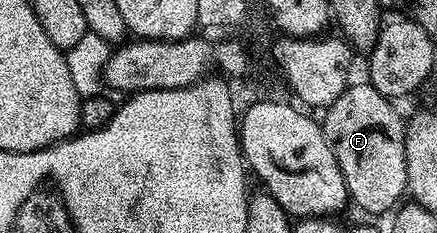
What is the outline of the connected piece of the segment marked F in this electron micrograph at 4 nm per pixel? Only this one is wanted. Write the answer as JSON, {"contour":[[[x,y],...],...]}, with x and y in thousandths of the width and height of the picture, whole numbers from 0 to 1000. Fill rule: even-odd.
{"contour":[[[847,352],[828,356],[805,356],[744,468],[741,498],[748,502],[737,502],[735,545],[739,588],[757,614],[757,639],[771,678],[771,712],[780,712],[780,747],[794,803],[801,871],[815,876],[831,910],[851,910],[854,923],[867,927],[874,910],[892,914],[924,854],[931,815],[927,627],[922,622],[927,515],[924,502],[913,502],[911,472],[895,451],[902,442],[888,416],[874,412]]]}

